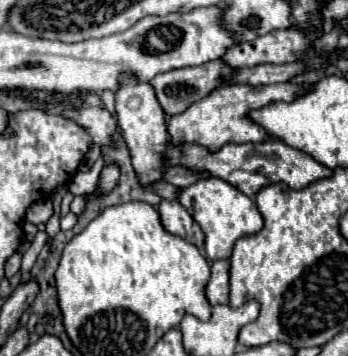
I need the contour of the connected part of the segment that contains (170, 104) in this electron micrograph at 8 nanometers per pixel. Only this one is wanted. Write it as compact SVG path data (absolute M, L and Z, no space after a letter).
M216 59L216 61L210 61L208 65L200 65L200 67L184 67L184 69L174 69L174 71L168 71L168 73L160 73L160 77L154 77L150 81L150 85L154 87L156 97L162 105L162 109L166 111L166 115L180 115L192 103L202 101L204 97L208 97L218 87L230 85L234 71L236 71L236 67L230 67L226 61Z

